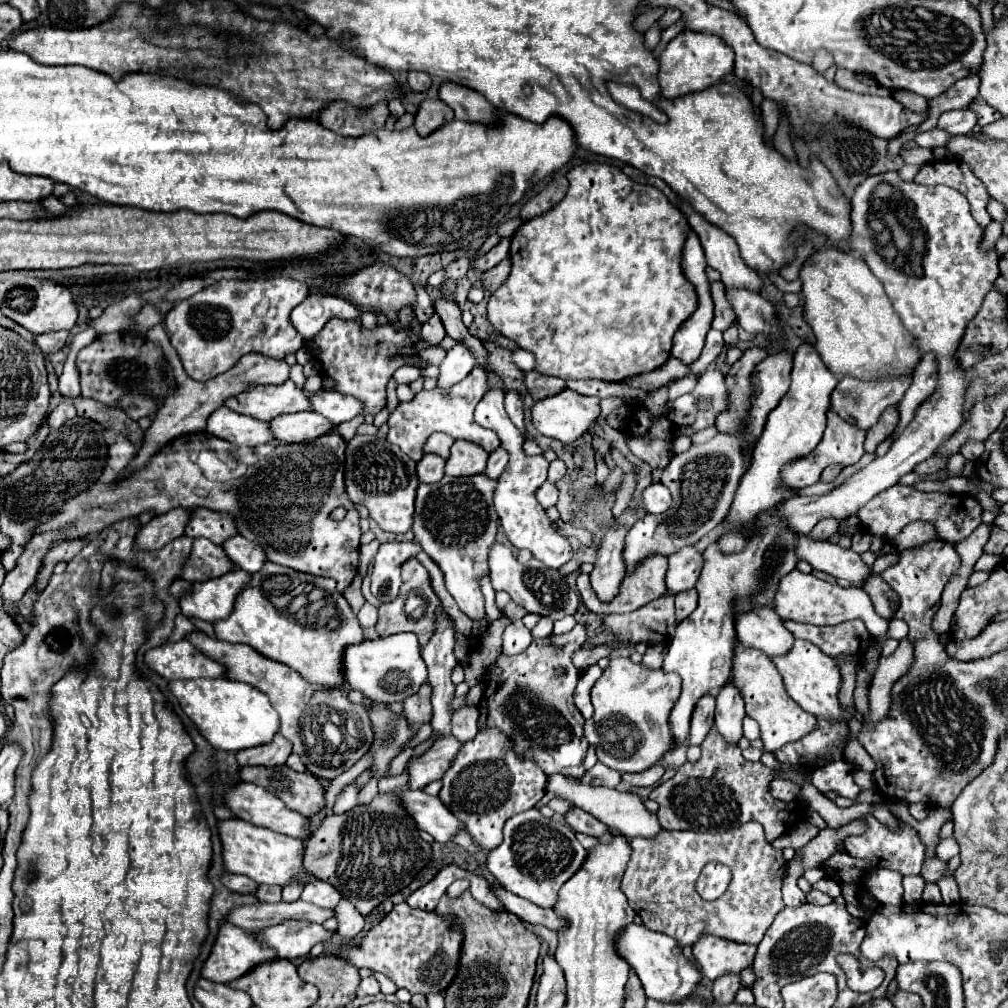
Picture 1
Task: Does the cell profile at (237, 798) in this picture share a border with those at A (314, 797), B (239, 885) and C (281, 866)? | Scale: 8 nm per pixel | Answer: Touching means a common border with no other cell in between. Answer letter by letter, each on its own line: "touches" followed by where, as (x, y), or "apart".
A: touches (276, 797)
B: apart
C: touches (270, 829)

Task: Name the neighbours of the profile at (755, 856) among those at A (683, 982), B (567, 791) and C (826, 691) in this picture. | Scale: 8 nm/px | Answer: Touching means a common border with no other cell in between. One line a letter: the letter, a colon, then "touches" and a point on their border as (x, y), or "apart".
A: touches (663, 933)
B: touches (645, 837)
C: apart

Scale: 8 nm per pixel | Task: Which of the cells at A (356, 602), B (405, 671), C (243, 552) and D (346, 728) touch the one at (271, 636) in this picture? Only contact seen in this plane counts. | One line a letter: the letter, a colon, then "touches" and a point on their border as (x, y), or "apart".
A: touches (348, 602)
B: touches (343, 661)
C: touches (261, 569)
D: touches (280, 663)

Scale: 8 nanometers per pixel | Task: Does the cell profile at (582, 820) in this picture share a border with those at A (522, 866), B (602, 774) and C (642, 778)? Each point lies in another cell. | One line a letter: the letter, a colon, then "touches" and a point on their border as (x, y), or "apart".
A: touches (569, 825)
B: apart
C: apart

